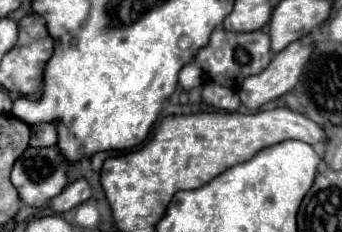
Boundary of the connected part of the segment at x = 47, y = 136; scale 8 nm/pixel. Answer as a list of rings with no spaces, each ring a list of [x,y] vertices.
[[[36,123],[30,125],[32,129],[32,137],[30,137],[30,147],[52,147],[58,141],[56,129],[52,123]]]

